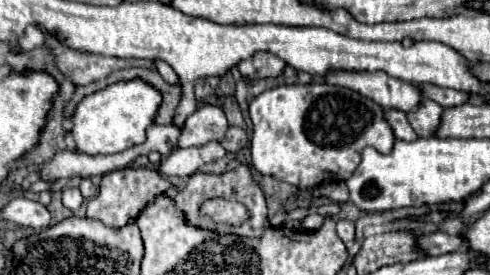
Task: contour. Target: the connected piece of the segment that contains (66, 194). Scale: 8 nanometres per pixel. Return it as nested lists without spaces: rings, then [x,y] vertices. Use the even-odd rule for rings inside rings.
[[[66,188],[66,190],[62,192],[62,202],[64,202],[66,208],[70,208],[70,210],[78,210],[78,208],[82,206],[84,198],[82,198],[82,194],[80,194],[78,188]]]

